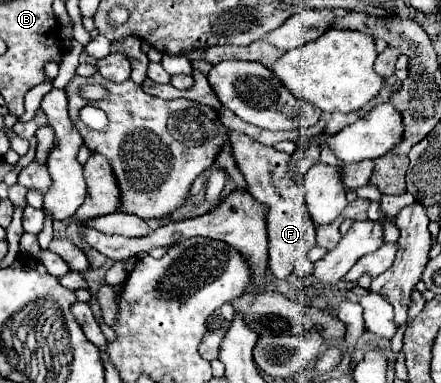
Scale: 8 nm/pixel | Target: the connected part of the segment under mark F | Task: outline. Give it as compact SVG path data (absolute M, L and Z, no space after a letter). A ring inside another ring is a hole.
M230 132L230 142L234 150L234 158L238 162L238 168L242 170L248 192L254 200L266 206L266 228L268 228L268 270L276 278L286 278L298 260L304 260L308 256L308 250L316 246L316 234L314 234L314 222L310 222L310 214L306 214L306 202L296 190L296 182L290 174L290 156L284 152L278 152L274 148L268 148L256 140L252 140L246 134Z

